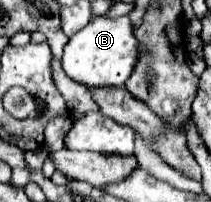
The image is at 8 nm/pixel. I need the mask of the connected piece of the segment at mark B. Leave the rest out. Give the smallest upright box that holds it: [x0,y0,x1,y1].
[62,17,138,87]

